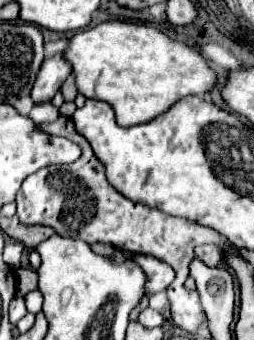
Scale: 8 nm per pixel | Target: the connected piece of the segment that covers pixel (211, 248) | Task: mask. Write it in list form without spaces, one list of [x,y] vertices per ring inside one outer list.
[[[199,245],[195,249],[195,257],[201,259],[209,267],[217,267],[221,263],[221,253],[219,253],[219,249],[215,245]]]

